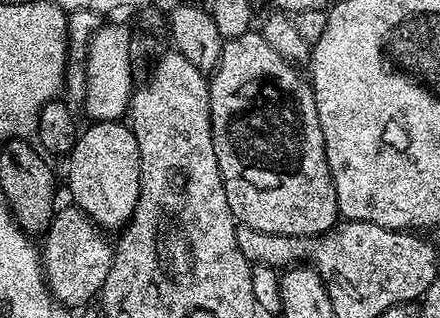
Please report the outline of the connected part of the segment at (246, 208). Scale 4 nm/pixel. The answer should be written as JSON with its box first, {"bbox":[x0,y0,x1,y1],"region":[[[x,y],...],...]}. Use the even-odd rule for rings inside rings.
{"bbox":[208,32,340,238],"region":[[[251,32],[244,36],[225,39],[220,52],[218,69],[208,78],[210,84],[210,127],[212,128],[212,144],[216,148],[216,164],[220,168],[224,192],[228,196],[228,208],[232,208],[235,219],[241,225],[256,228],[260,232],[313,238],[332,229],[339,221],[340,215],[332,172],[328,168],[324,132],[320,128],[320,116],[316,112],[314,87],[311,86],[309,77],[303,71],[301,74],[298,70],[301,69],[295,63],[284,60],[284,56],[280,56],[280,52],[276,52],[276,48],[272,48],[272,44],[268,44],[268,40],[264,40],[261,33]]]}

